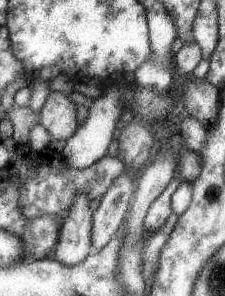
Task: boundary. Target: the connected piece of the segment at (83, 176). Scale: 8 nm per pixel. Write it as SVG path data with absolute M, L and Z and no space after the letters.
M114 154L104 156L83 170L71 168L58 161L56 165L38 165L38 173L31 170L31 177L25 180L25 183L19 188L19 206L22 207L22 213L27 218L35 218L44 214L66 213L77 195L85 190L91 192L94 190L94 195L101 199L114 183L115 178L124 171L126 171L125 165Z

